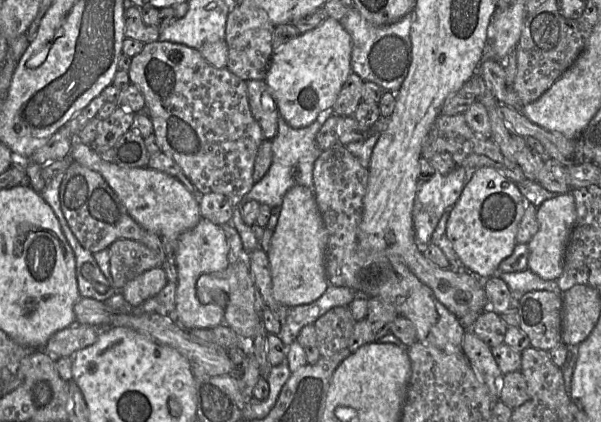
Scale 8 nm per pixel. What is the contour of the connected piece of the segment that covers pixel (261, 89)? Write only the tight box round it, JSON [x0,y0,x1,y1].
[246,80,278,141]

